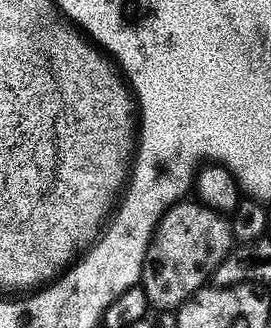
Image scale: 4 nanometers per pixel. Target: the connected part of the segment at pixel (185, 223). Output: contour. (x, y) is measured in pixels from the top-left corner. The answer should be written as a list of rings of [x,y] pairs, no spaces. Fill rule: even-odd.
[[[185,199],[165,209],[148,244],[140,276],[149,306],[158,305],[162,311],[179,310],[213,280],[213,273],[233,250],[232,222],[225,214],[215,213],[196,199]]]

